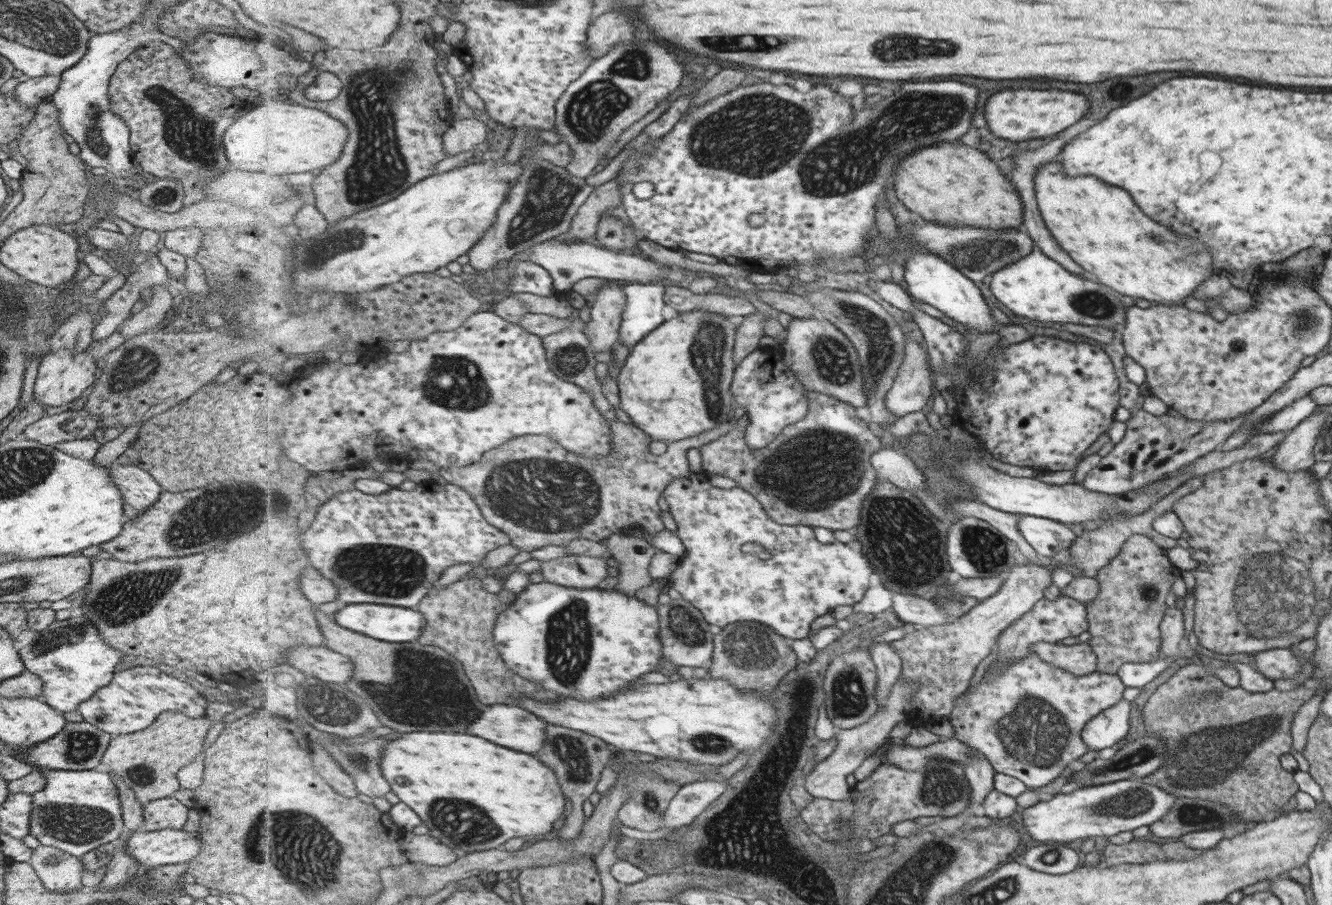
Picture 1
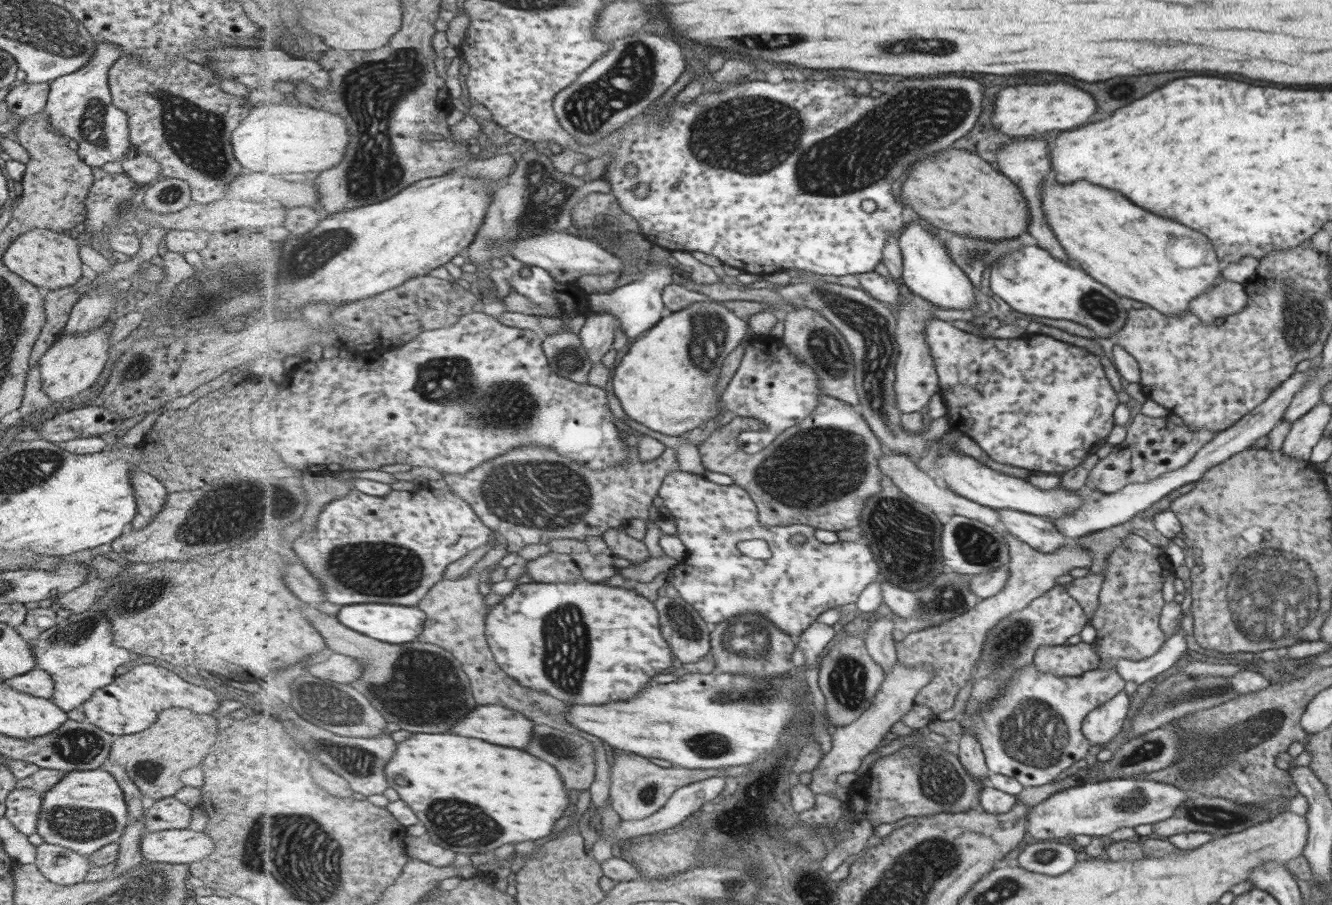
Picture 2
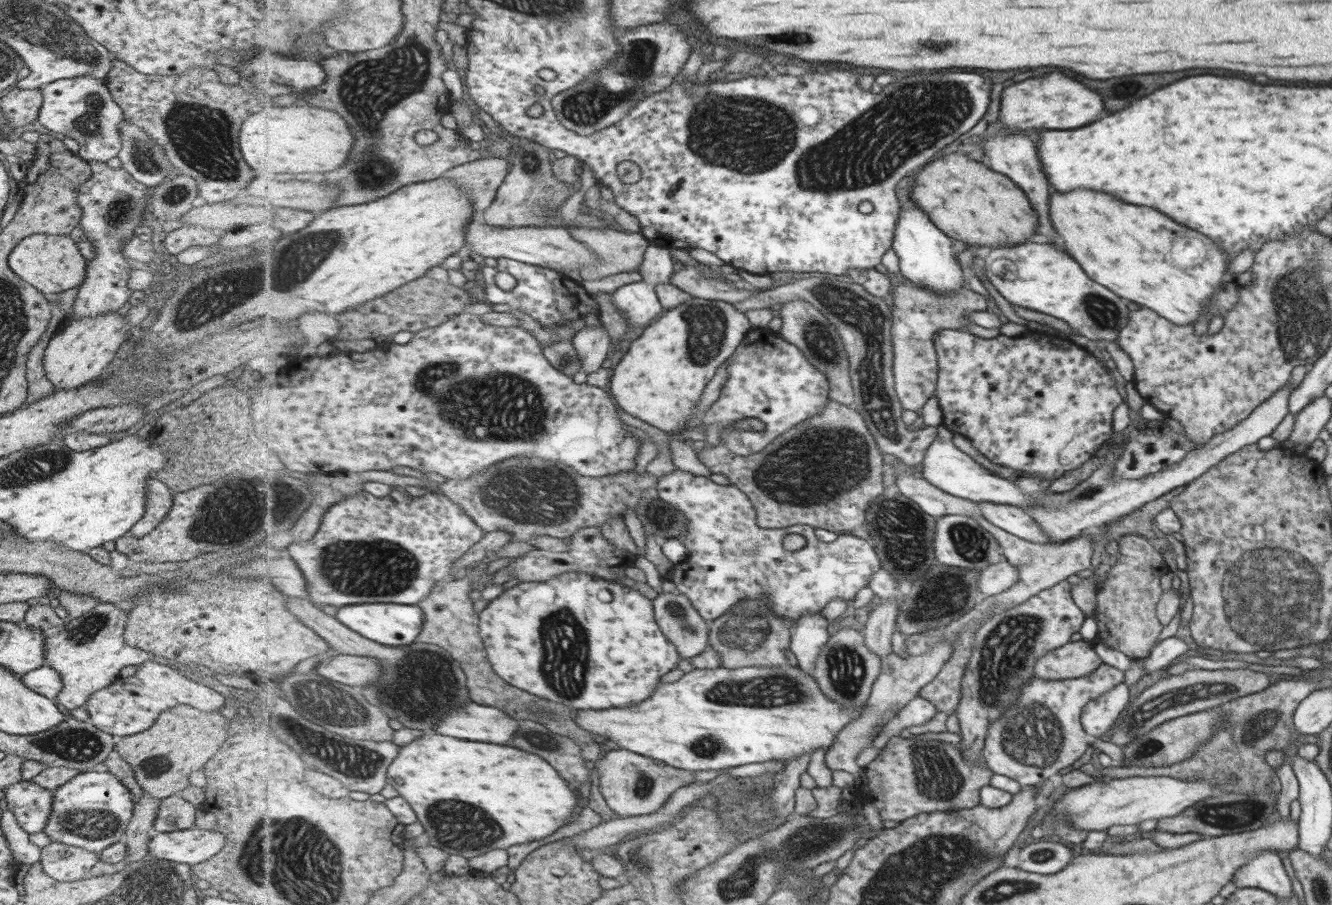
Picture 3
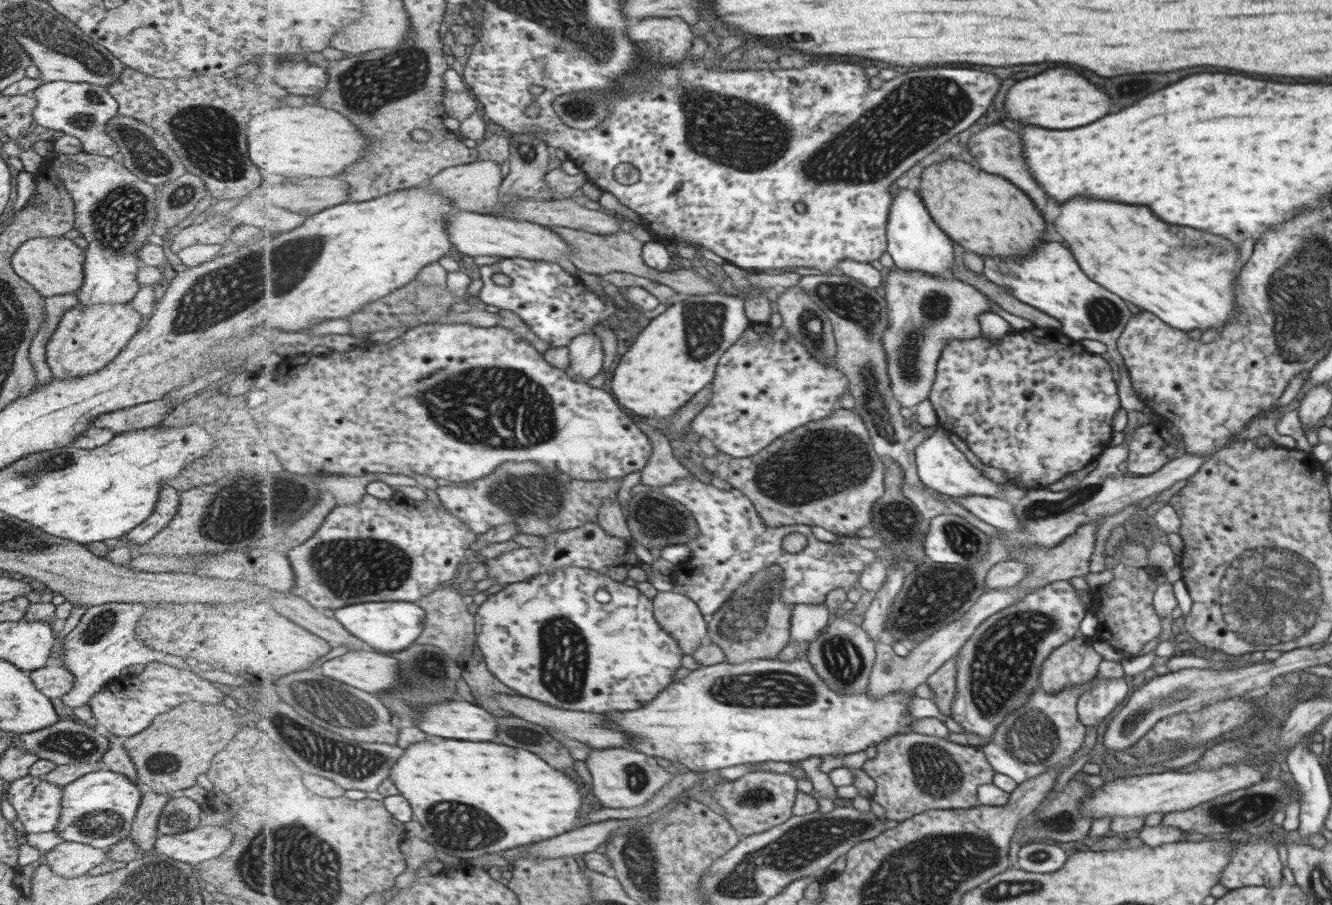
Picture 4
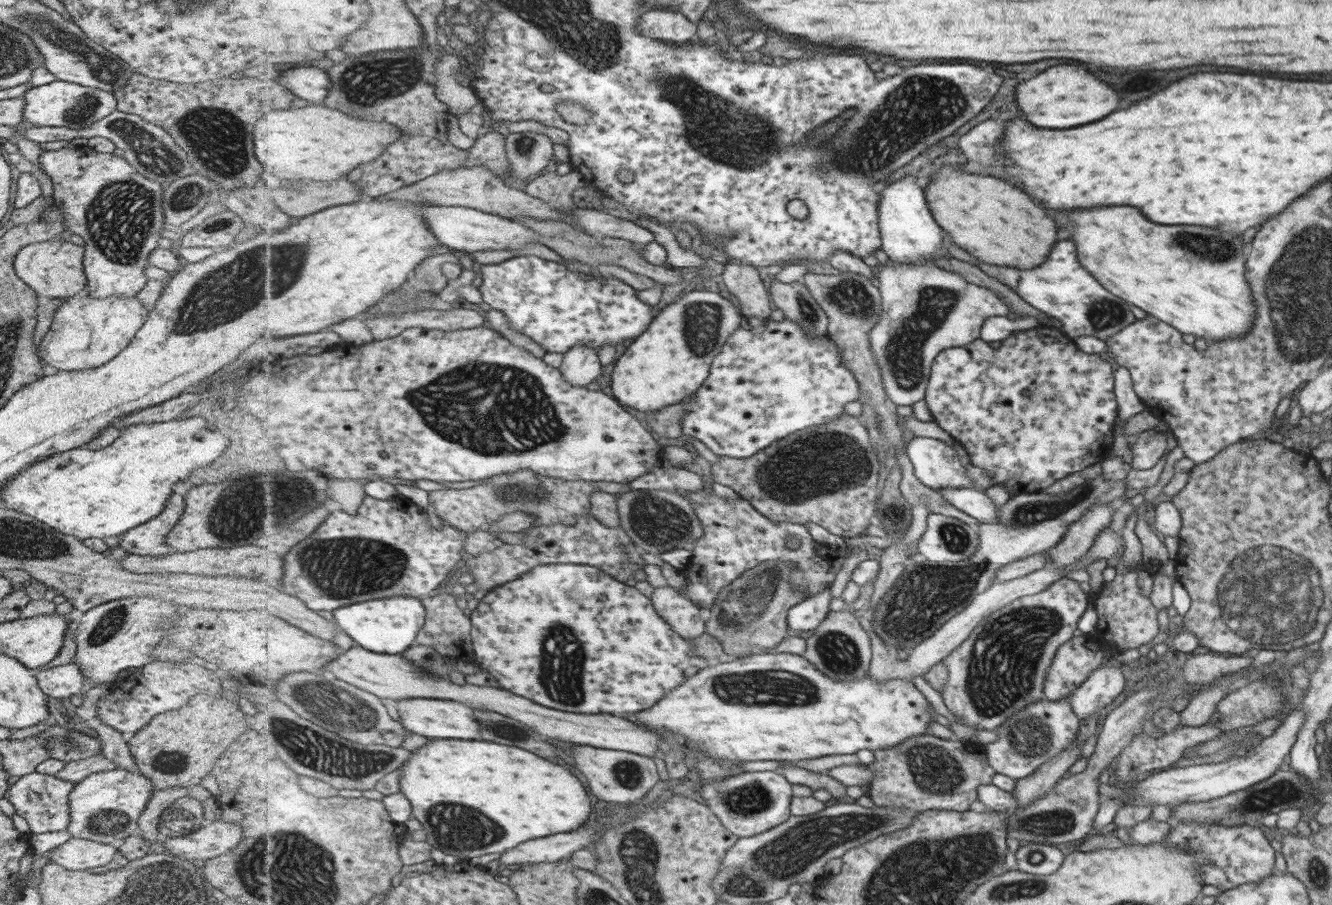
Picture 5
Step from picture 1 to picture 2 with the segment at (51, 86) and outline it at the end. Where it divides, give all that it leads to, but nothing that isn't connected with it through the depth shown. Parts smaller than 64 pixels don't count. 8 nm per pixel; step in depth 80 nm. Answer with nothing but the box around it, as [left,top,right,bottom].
[3,83,49,119]

